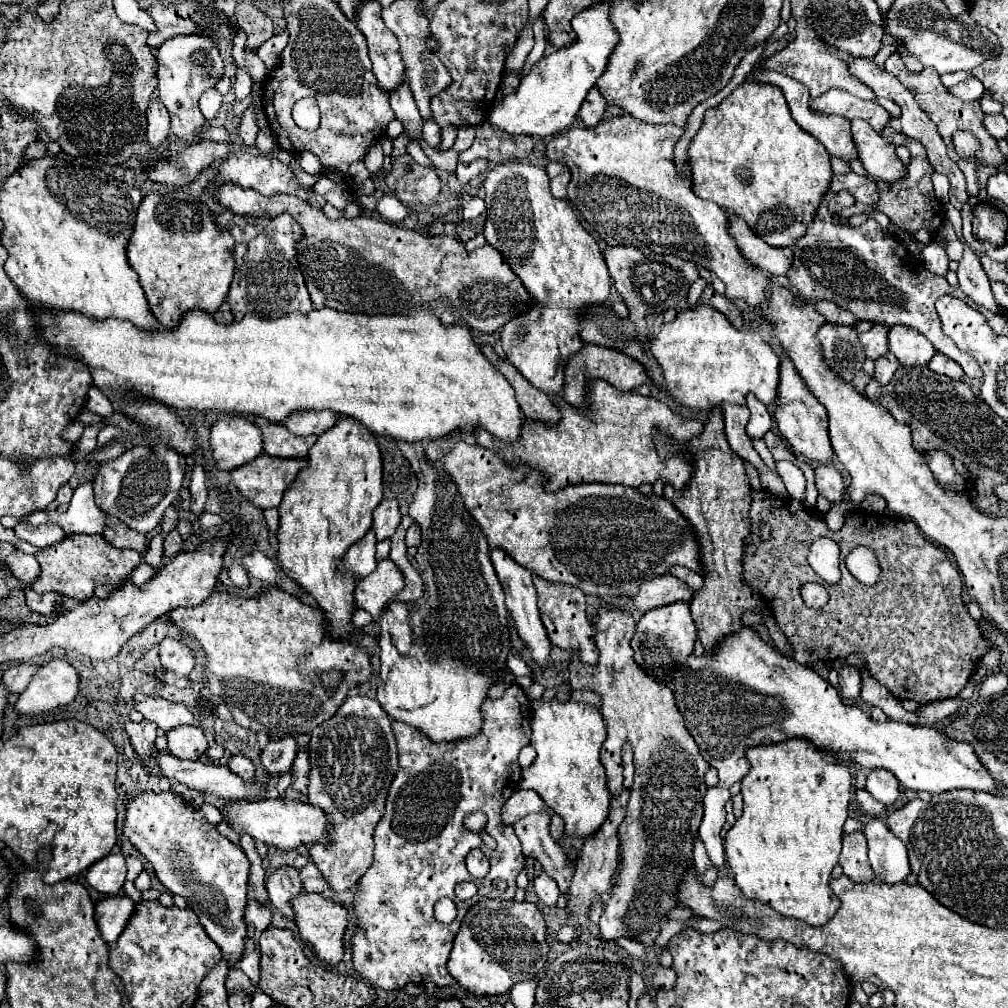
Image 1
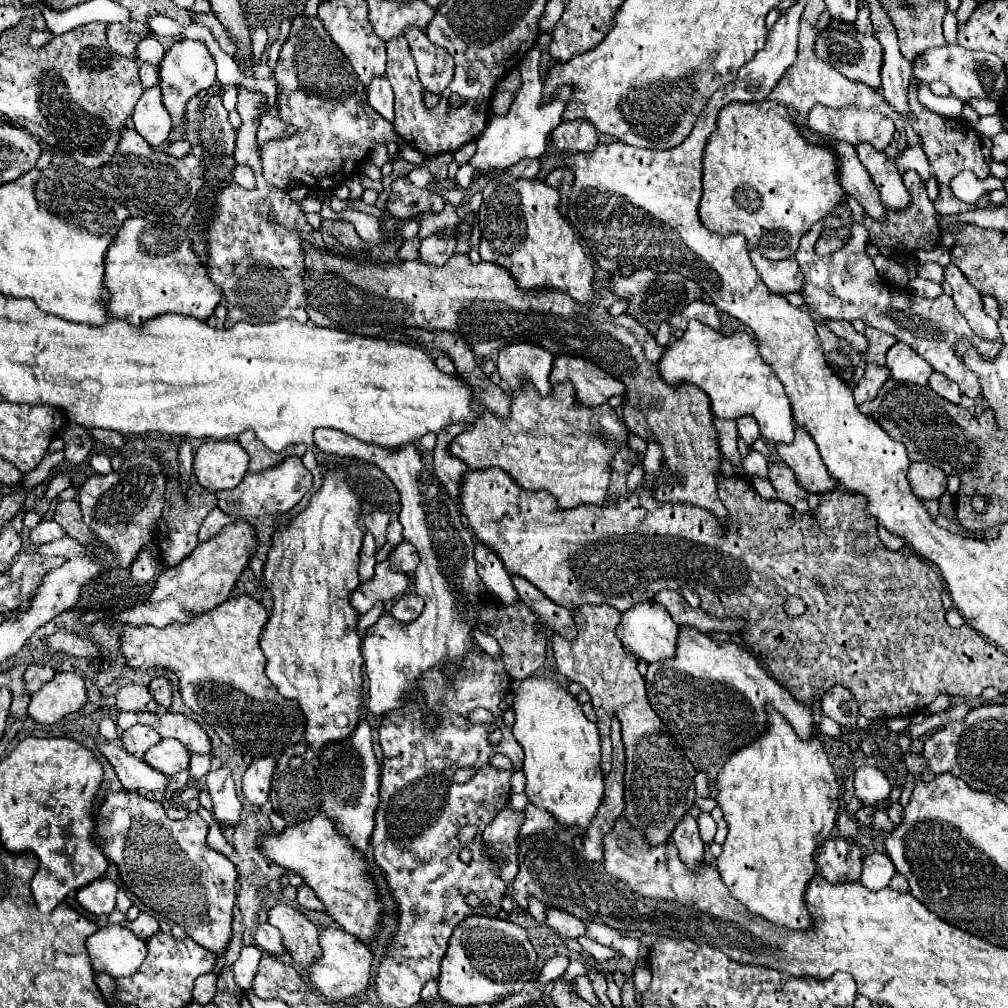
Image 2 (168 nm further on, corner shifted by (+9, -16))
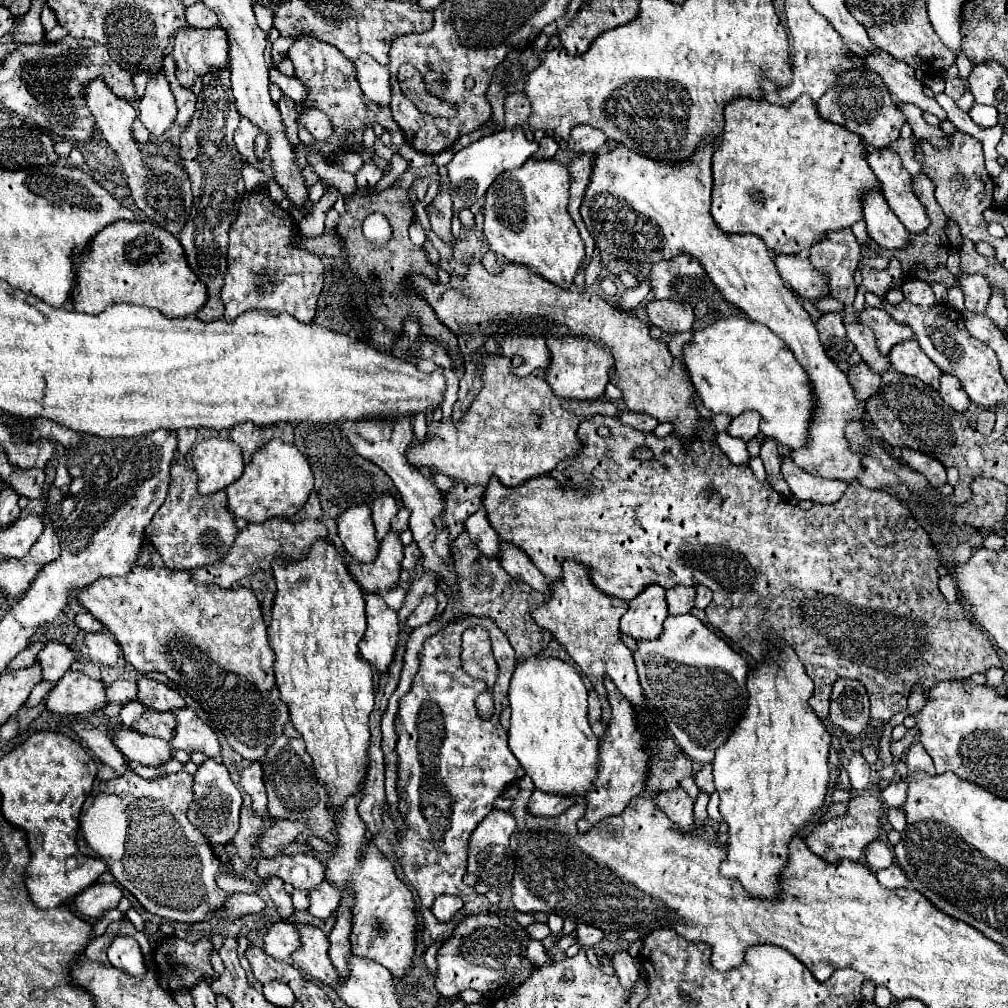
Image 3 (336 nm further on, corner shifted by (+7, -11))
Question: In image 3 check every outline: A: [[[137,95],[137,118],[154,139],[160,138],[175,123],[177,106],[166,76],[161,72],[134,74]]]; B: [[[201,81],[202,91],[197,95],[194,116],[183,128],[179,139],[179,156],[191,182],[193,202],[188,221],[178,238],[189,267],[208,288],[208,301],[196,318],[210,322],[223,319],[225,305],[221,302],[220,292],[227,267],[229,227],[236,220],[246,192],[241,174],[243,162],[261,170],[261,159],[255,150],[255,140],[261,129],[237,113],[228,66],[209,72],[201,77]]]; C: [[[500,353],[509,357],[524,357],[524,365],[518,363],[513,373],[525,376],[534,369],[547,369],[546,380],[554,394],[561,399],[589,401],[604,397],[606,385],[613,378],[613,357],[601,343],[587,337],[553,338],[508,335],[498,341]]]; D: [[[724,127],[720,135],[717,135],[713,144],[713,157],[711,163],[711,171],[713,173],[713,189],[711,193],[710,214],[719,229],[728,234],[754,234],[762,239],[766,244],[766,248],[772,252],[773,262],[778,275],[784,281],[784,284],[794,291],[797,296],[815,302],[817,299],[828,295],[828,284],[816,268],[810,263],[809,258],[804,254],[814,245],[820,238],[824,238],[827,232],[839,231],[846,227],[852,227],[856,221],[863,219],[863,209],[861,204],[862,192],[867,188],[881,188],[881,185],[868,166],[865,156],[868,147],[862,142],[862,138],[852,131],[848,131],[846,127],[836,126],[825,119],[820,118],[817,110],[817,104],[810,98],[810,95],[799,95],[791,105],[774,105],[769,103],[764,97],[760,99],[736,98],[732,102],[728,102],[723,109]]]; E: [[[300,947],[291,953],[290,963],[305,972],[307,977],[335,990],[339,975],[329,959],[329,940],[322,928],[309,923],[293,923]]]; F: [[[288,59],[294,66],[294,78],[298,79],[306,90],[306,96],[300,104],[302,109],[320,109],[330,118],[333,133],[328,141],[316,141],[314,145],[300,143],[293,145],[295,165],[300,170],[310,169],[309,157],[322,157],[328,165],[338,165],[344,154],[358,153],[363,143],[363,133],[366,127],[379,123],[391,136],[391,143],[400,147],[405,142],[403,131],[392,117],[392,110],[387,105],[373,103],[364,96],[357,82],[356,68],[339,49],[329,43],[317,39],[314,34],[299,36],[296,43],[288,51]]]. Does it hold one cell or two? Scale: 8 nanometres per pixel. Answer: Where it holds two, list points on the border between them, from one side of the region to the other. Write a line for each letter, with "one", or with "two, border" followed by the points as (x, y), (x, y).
A: two, border (153, 74), (148, 80), (139, 100)
B: two, border (240, 117), (233, 133), (233, 141), (243, 161)
C: two, border (547, 338), (546, 344), (551, 360), (547, 370)
D: two, border (803, 254), (782, 252), (773, 255)
E: one
F: one

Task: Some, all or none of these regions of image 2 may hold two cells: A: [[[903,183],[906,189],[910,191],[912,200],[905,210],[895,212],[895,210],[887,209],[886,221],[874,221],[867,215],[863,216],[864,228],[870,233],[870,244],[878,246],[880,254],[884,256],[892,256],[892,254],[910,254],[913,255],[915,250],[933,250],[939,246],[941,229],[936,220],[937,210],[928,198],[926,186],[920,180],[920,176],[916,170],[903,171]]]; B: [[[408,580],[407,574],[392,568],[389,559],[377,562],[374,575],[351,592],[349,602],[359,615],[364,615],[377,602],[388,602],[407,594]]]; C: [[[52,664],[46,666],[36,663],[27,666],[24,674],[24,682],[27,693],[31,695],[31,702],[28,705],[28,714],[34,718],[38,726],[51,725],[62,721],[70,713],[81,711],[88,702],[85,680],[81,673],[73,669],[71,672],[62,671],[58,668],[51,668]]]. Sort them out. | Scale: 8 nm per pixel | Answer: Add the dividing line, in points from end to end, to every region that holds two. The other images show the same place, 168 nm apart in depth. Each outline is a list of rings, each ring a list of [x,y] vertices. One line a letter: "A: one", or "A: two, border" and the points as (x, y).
A: one
B: one
C: two, border (58, 669), (51, 679), (31, 695)

